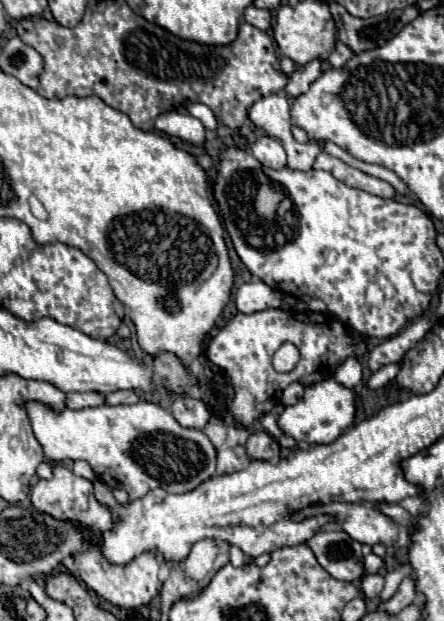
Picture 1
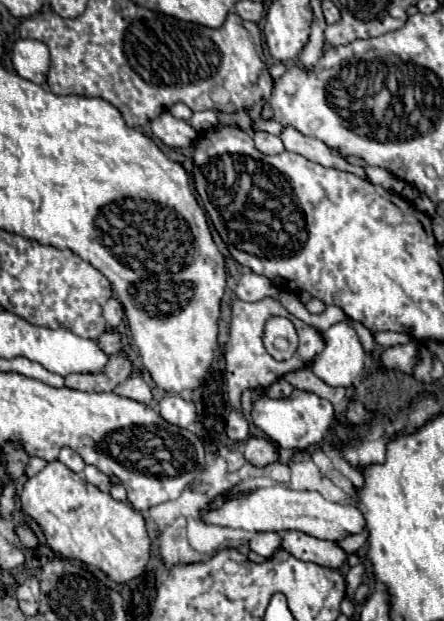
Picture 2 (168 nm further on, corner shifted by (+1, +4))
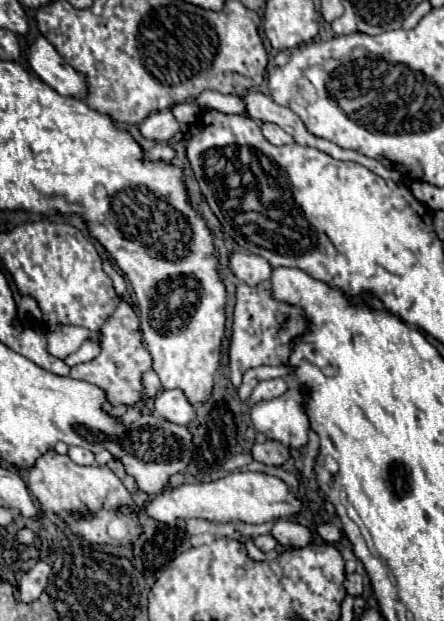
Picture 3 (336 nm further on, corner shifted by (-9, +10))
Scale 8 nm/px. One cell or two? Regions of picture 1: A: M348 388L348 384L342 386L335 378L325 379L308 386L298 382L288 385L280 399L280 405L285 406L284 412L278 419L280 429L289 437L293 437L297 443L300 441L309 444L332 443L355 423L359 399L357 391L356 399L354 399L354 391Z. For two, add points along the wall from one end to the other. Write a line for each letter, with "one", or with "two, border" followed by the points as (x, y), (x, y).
A: two, border (305, 386), (304, 394), (293, 404), (285, 406)

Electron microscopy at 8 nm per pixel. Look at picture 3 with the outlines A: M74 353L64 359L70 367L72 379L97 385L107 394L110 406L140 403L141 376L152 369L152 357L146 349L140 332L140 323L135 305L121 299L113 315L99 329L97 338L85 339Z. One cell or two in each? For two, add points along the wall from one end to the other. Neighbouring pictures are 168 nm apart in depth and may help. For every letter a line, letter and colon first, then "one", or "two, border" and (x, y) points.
A: two, border (97, 338), (101, 346), (101, 352), (92, 360), (74, 364), (70, 368)

